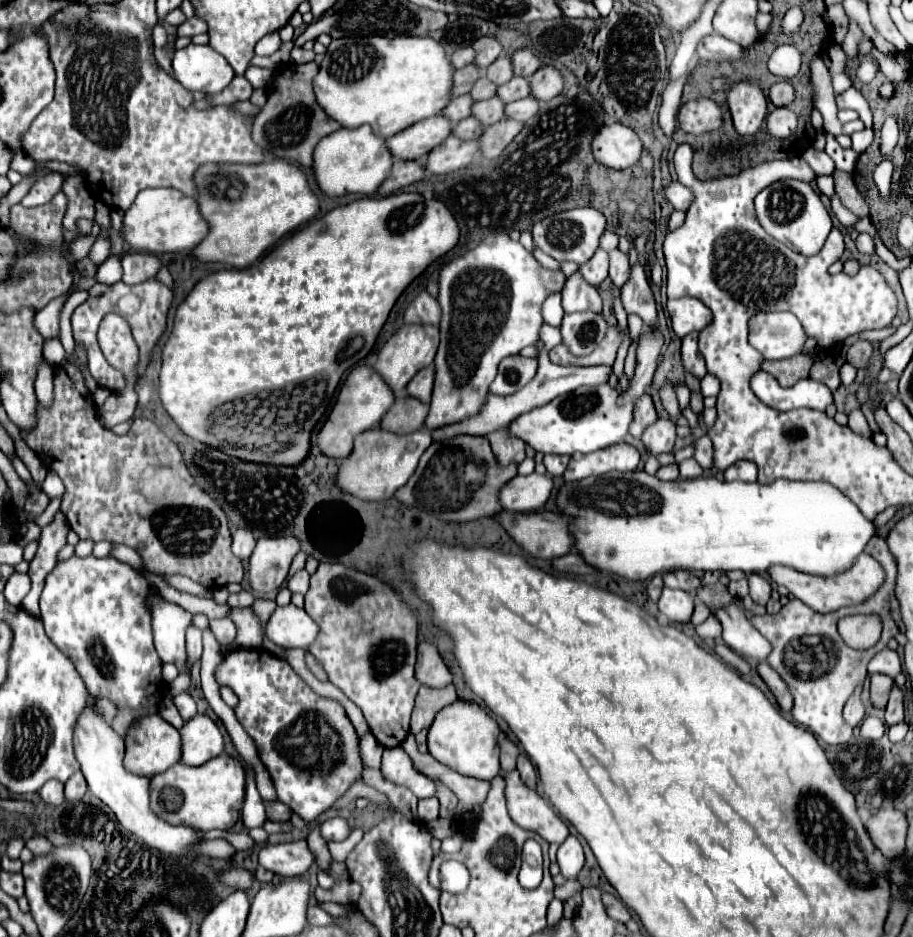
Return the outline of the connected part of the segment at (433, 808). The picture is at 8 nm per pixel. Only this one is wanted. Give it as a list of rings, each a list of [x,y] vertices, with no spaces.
[[[426,797],[418,801],[418,817],[428,823],[438,819],[438,799],[436,797]]]

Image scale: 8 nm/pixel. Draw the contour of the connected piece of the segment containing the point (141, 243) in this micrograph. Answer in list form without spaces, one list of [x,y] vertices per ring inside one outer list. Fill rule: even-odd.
[[[144,189],[136,195],[130,209],[124,213],[120,237],[140,253],[176,253],[192,251],[204,237],[208,225],[198,215],[198,205],[194,197],[186,197],[174,189]]]

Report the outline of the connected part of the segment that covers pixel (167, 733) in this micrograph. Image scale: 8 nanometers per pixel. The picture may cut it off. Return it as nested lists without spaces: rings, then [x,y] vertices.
[[[158,713],[136,719],[134,727],[128,729],[124,743],[126,743],[124,767],[128,771],[132,771],[134,775],[140,775],[140,777],[154,777],[154,775],[170,769],[172,765],[176,765],[180,761],[180,735]]]

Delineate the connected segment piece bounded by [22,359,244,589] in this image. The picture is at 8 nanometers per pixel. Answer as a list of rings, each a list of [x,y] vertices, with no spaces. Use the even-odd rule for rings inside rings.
[[[64,359],[64,361],[56,367],[56,371],[58,371],[56,377],[54,377],[54,395],[56,395],[56,397],[54,397],[52,407],[48,407],[48,409],[38,407],[38,427],[36,427],[32,433],[22,433],[22,437],[24,437],[24,441],[30,445],[30,449],[38,451],[38,455],[42,457],[42,461],[46,463],[46,467],[50,467],[52,471],[56,471],[56,473],[60,475],[60,479],[64,481],[66,493],[64,493],[64,499],[62,499],[62,507],[60,507],[60,509],[62,509],[64,515],[68,517],[70,527],[78,533],[78,537],[80,537],[80,539],[94,539],[94,541],[110,541],[110,543],[128,545],[128,547],[136,549],[136,551],[142,555],[144,565],[146,565],[150,571],[154,571],[154,573],[180,573],[180,575],[186,575],[186,577],[190,577],[192,581],[196,581],[196,583],[200,583],[200,585],[204,585],[204,587],[208,587],[208,589],[218,589],[218,587],[224,587],[224,585],[228,585],[228,583],[240,583],[240,581],[244,579],[244,565],[242,565],[242,561],[240,561],[236,555],[232,555],[232,551],[230,551],[232,537],[230,537],[226,513],[222,511],[222,507],[220,507],[208,493],[204,493],[204,491],[194,483],[194,479],[192,479],[188,473],[180,473],[182,485],[180,485],[178,493],[174,493],[174,497],[168,497],[168,499],[156,497],[156,499],[148,501],[148,499],[142,495],[142,491],[138,489],[138,475],[134,475],[134,467],[138,467],[138,465],[150,465],[150,463],[168,463],[168,465],[170,465],[170,463],[180,463],[180,467],[184,465],[182,453],[178,451],[178,445],[176,445],[172,439],[168,439],[168,437],[156,427],[156,423],[152,423],[152,421],[148,421],[148,419],[134,419],[134,425],[132,425],[130,433],[124,435],[124,437],[120,437],[120,435],[116,435],[116,433],[104,429],[104,427],[98,423],[96,405],[94,405],[94,401],[92,401],[90,391],[88,391],[86,385],[84,385],[84,379],[82,379],[82,373],[80,373],[78,365],[76,365],[72,359]]]

